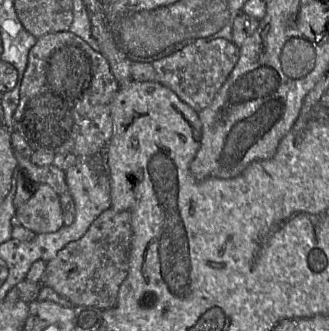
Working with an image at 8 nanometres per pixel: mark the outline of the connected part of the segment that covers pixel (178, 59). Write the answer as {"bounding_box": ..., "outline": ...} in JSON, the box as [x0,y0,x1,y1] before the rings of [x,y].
{"bounding_box":[151,38,239,113],"outline":[[[217,38],[207,43],[188,44],[151,64],[156,71],[156,81],[172,90],[198,113],[211,104],[238,62],[239,55],[239,48],[232,41]]]}

